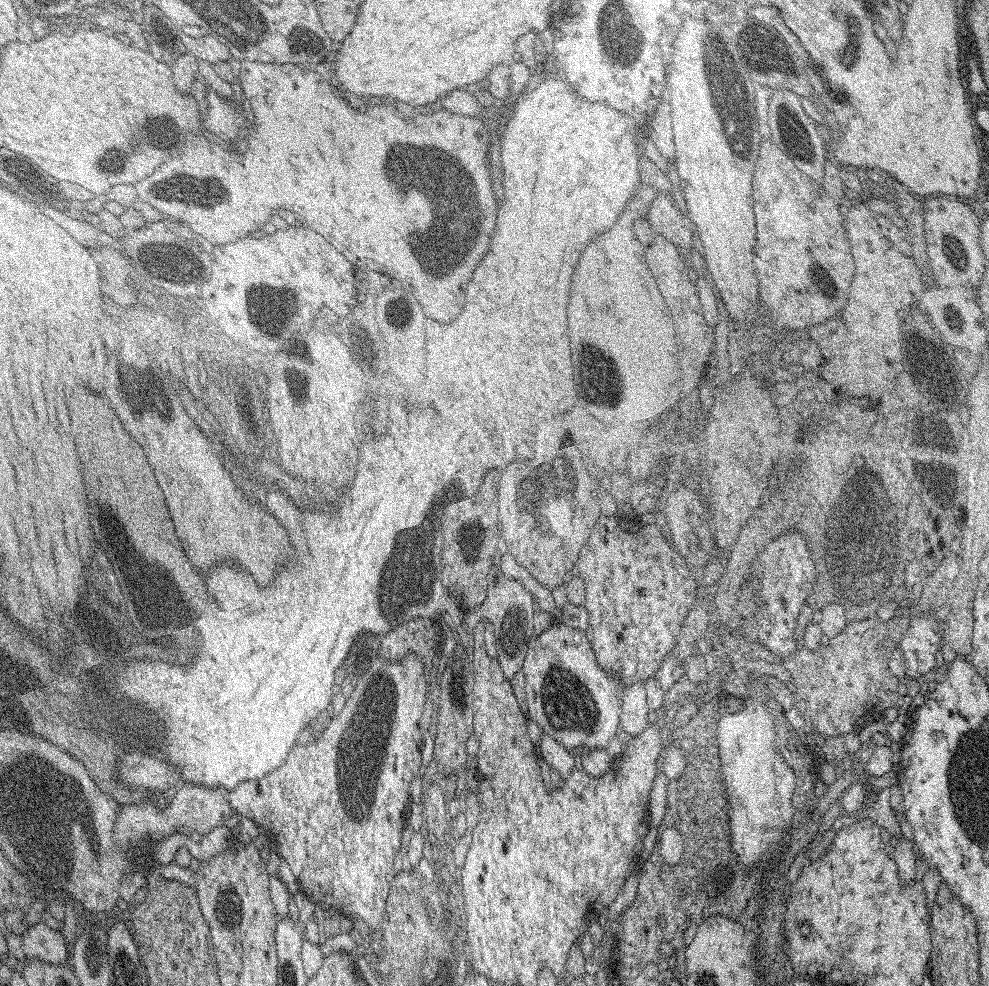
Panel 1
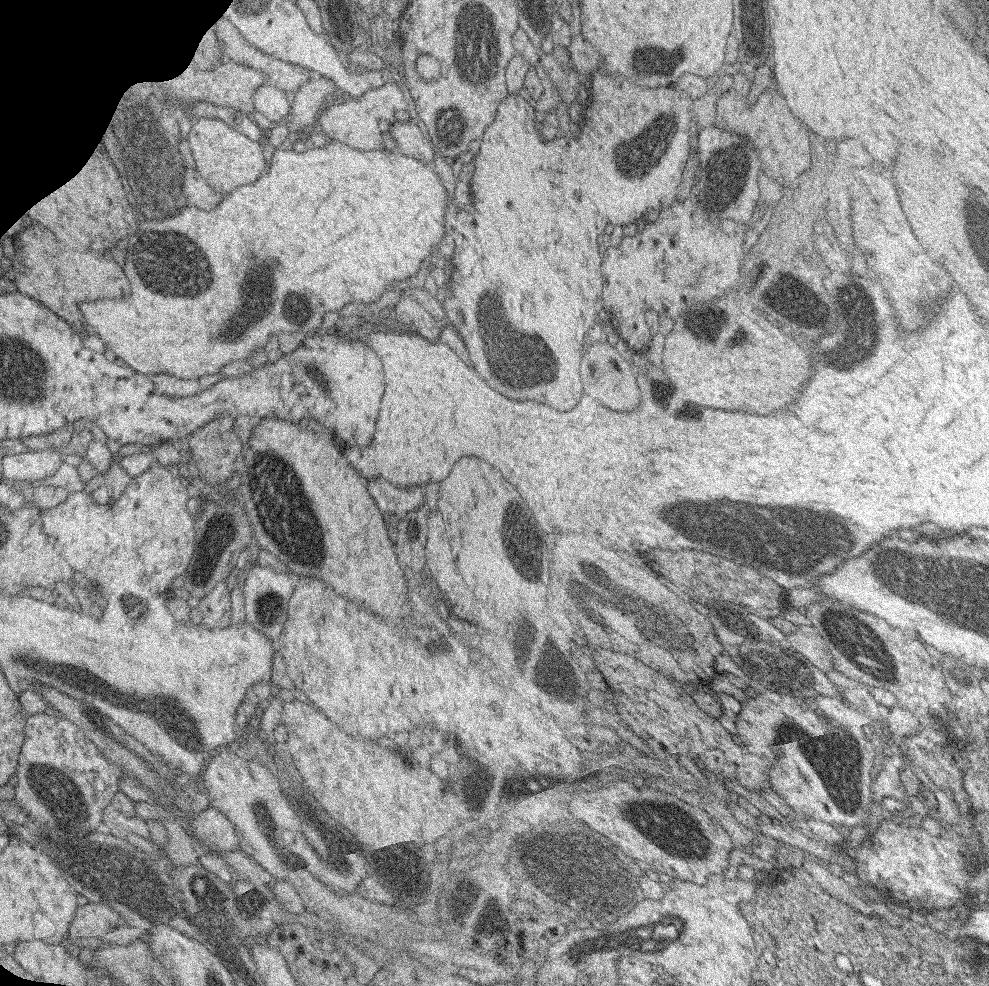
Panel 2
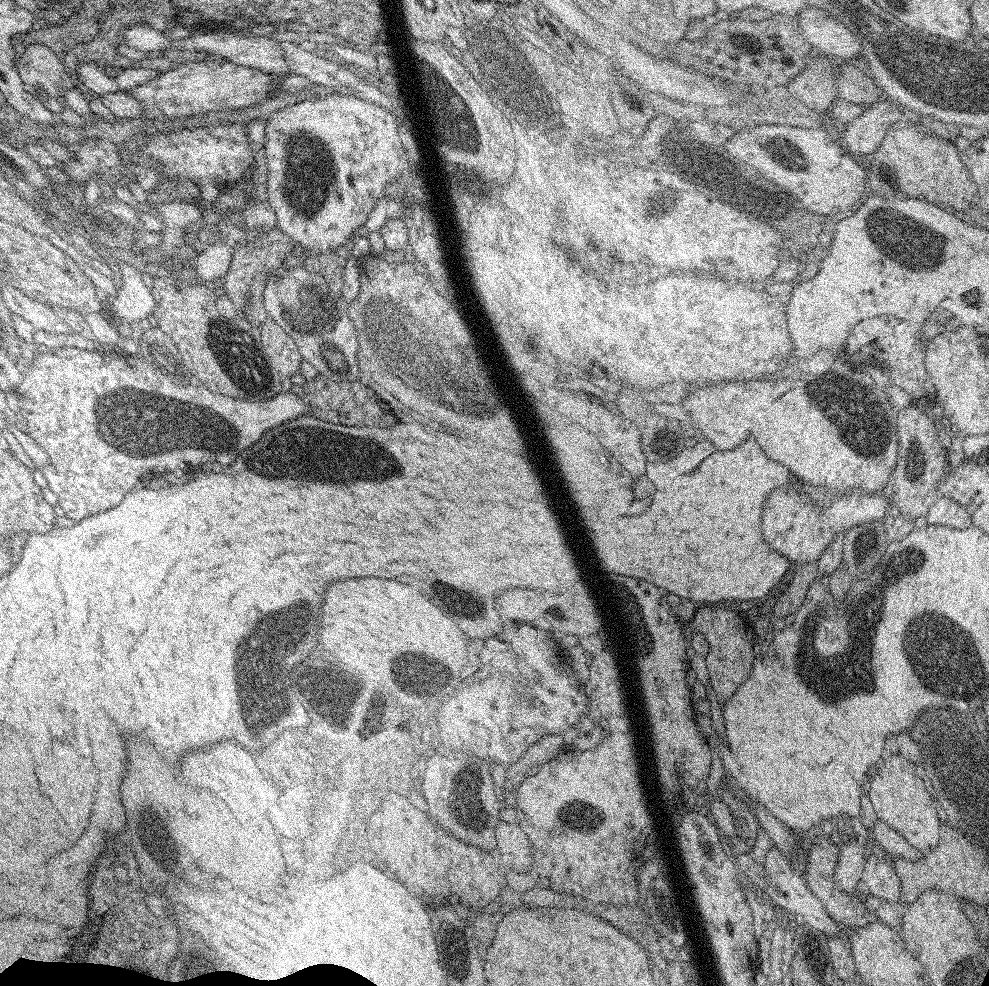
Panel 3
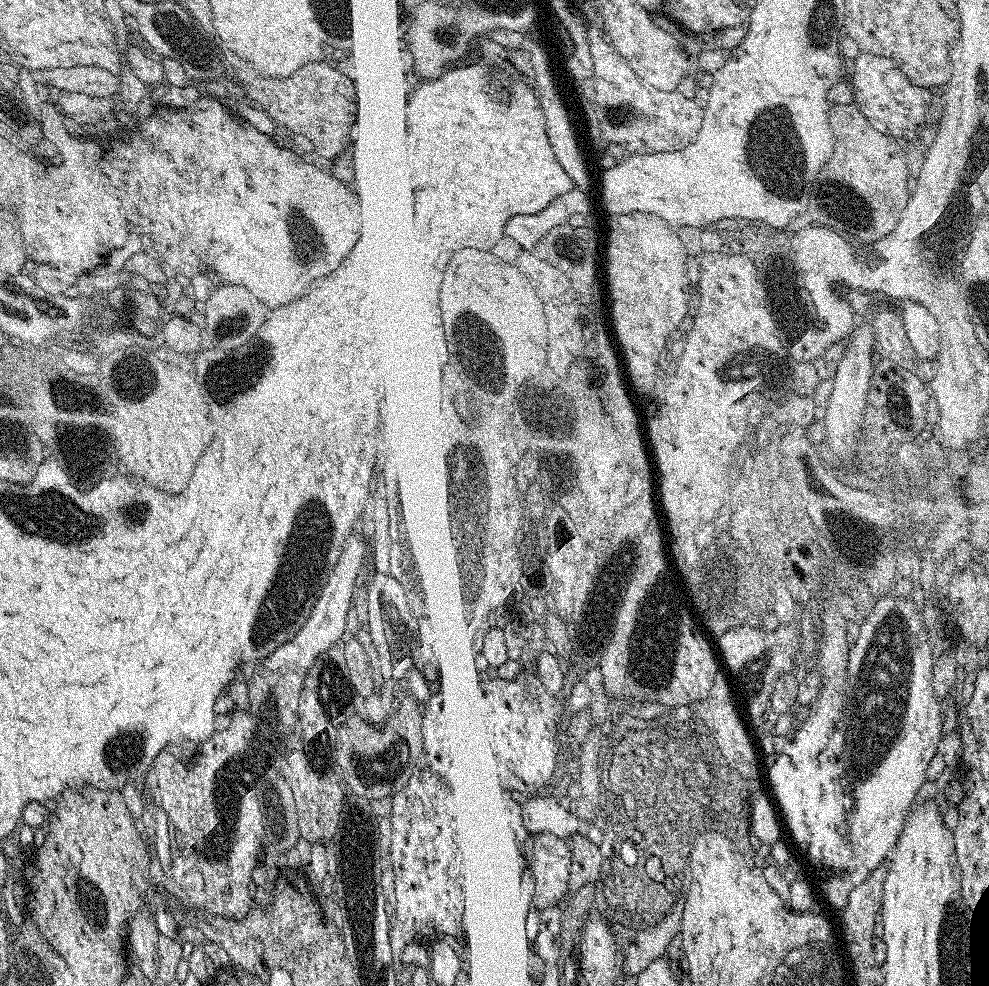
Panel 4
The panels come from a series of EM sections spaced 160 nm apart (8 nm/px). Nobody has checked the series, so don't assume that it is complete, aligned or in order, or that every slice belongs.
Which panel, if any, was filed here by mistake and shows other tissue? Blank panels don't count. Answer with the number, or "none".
none

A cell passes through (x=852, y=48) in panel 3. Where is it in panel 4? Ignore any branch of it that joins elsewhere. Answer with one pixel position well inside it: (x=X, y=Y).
(x=923, y=332)

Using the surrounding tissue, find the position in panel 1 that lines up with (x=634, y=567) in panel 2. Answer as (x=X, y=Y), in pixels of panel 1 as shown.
(x=505, y=485)

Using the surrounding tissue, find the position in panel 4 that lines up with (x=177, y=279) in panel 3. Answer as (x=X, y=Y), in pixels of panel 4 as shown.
(x=345, y=837)

